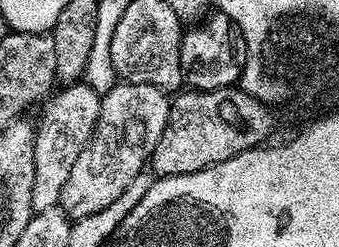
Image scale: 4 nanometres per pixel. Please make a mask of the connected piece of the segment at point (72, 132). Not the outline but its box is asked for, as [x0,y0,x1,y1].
[32,85,101,212]

